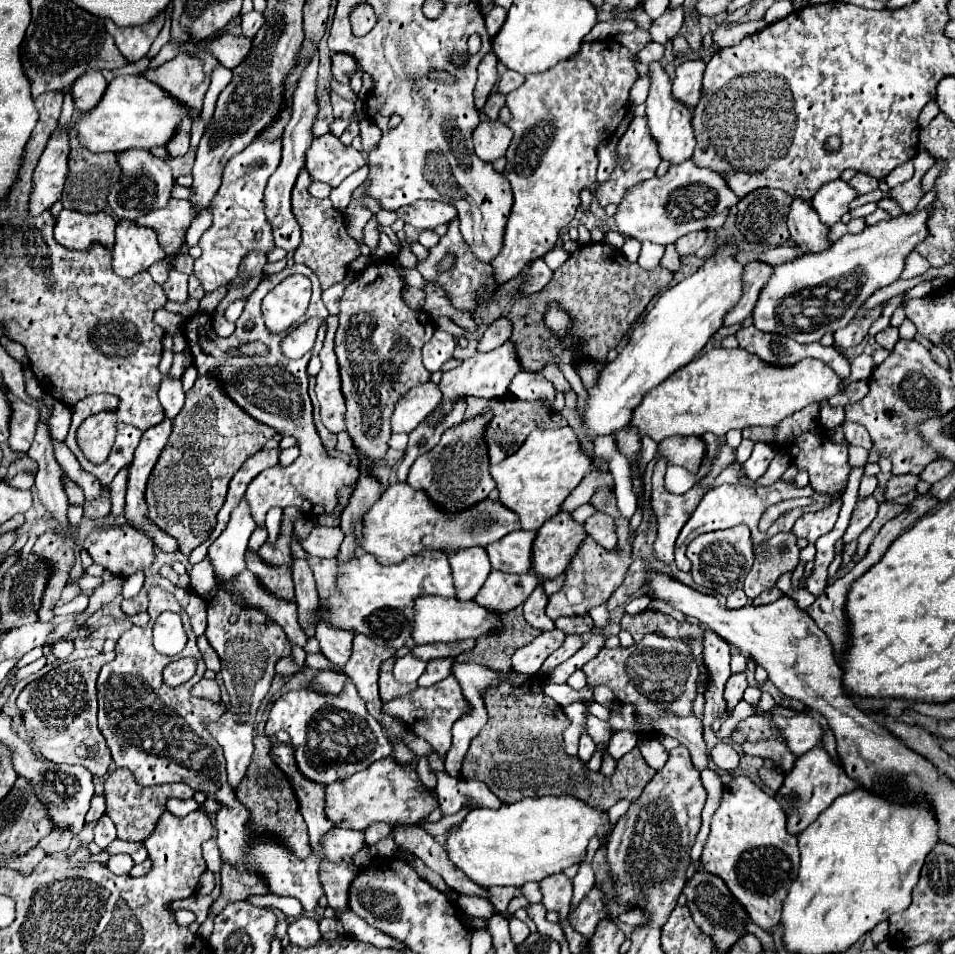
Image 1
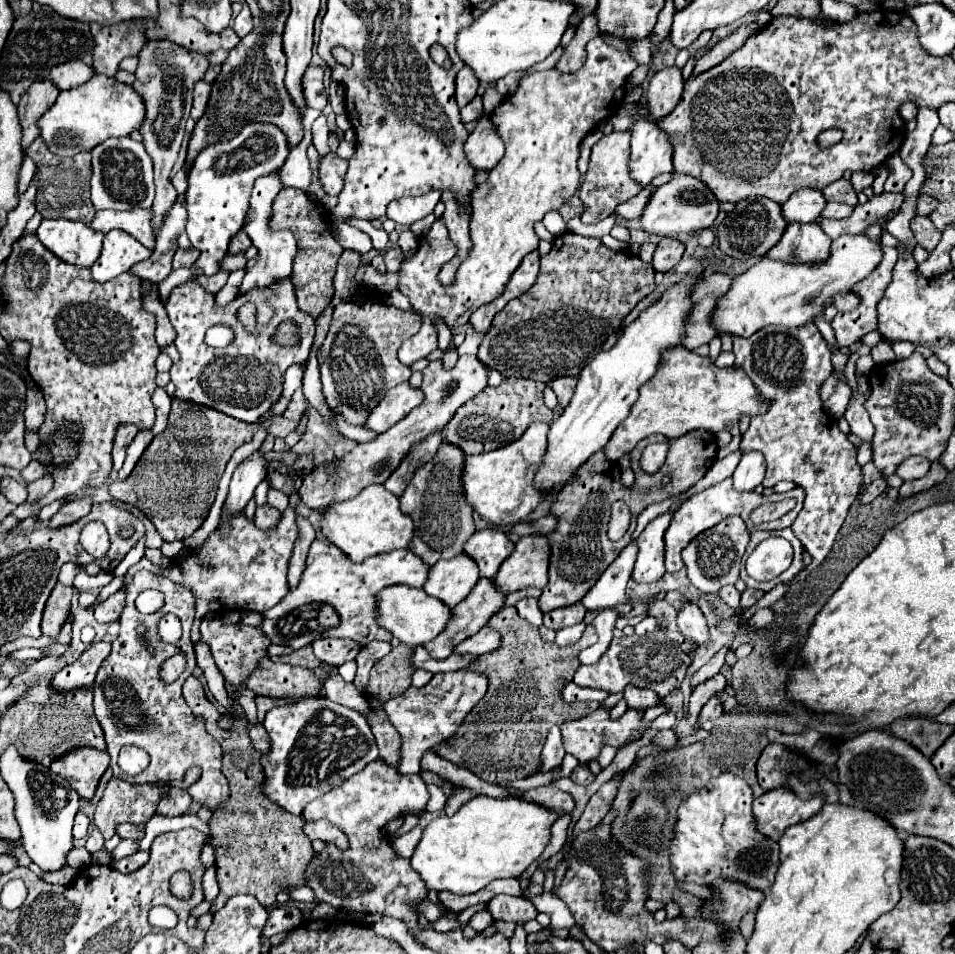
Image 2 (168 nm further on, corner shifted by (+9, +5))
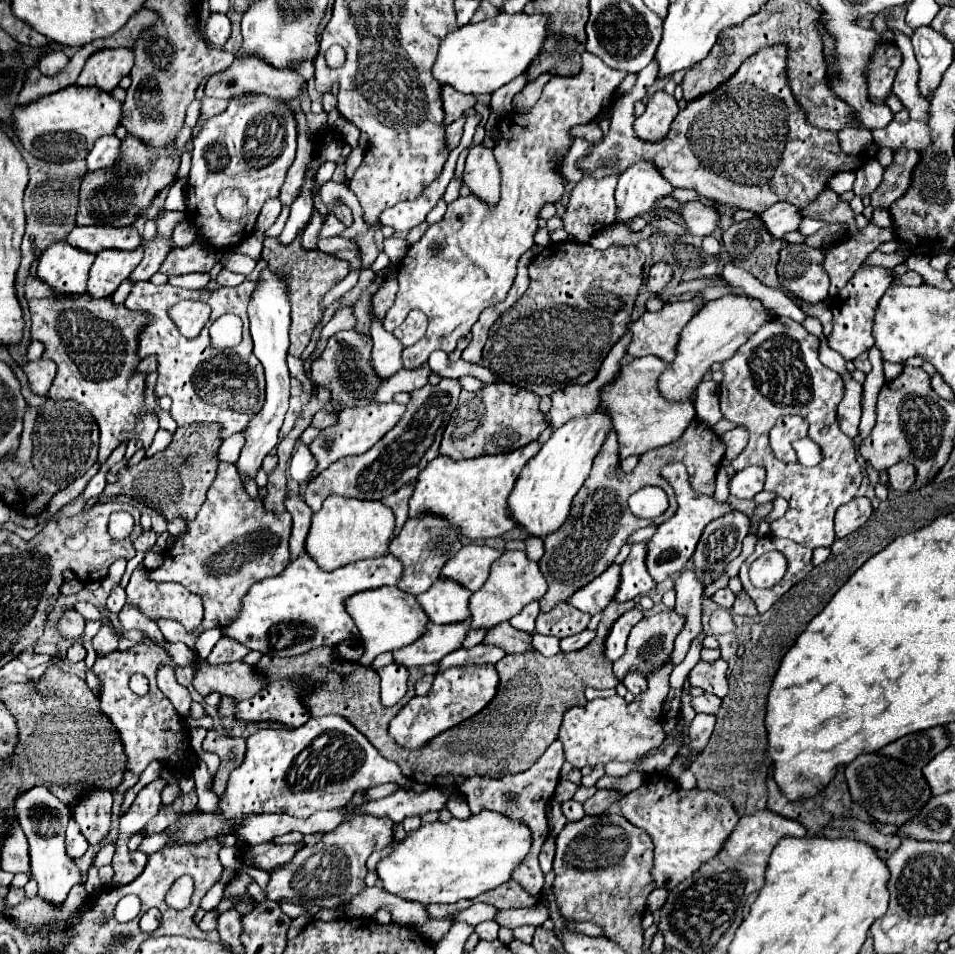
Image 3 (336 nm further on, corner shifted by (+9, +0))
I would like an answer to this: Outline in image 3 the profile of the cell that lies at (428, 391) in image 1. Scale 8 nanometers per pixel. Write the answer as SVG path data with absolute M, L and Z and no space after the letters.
M390 401L384 405L368 405L368 407L354 407L354 409L344 409L340 413L340 419L336 425L326 427L318 433L318 437L308 445L310 453L316 459L316 469L314 473L308 477L308 481L316 479L318 473L322 473L324 469L328 469L328 465L332 465L334 461L342 459L342 457L352 457L352 455L362 455L364 451L368 451L374 443L378 443L384 433L388 433L392 429L392 425L396 425L396 421L402 417L404 413L404 405Z

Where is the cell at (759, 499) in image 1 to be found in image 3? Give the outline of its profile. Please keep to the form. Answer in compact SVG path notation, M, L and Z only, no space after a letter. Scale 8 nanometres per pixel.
M677 462L664 465L662 467L662 477L674 487L676 501L678 501L678 511L668 521L664 521L662 525L656 527L656 533L648 539L648 545L646 545L646 569L648 569L650 577L656 583L662 583L666 577L682 571L684 565L686 565L686 561L692 557L692 553L696 549L696 543L698 543L700 533L704 531L704 527L712 519L716 519L716 517L720 517L720 515L724 515L724 513L730 511L728 503L718 505L714 501L714 497L694 493L694 489L688 483L687 478L689 478L689 475L684 464Z

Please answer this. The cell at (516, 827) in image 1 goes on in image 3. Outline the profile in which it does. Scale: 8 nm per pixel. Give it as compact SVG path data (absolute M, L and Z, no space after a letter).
M484 811L468 819L450 819L448 823L434 821L434 823L420 825L416 831L408 833L398 845L394 845L388 857L378 861L376 873L382 889L402 899L418 901L422 905L456 903L460 899L474 899L480 893L486 893L508 881L512 869L520 865L520 861L526 857L530 843L532 839L526 825L520 825L518 821L508 821L500 813Z

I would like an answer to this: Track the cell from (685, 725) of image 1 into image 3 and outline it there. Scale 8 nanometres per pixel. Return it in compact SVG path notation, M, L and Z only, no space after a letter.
M628 671L626 677L622 679L622 683L624 683L626 689L632 691L634 695L644 693L644 689L646 689L646 677L642 677L640 671Z

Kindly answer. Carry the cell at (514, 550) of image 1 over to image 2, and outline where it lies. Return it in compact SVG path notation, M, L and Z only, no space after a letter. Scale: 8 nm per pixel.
M484 528L470 536L464 552L478 564L480 576L494 578L500 564L514 552L514 542L500 528Z

